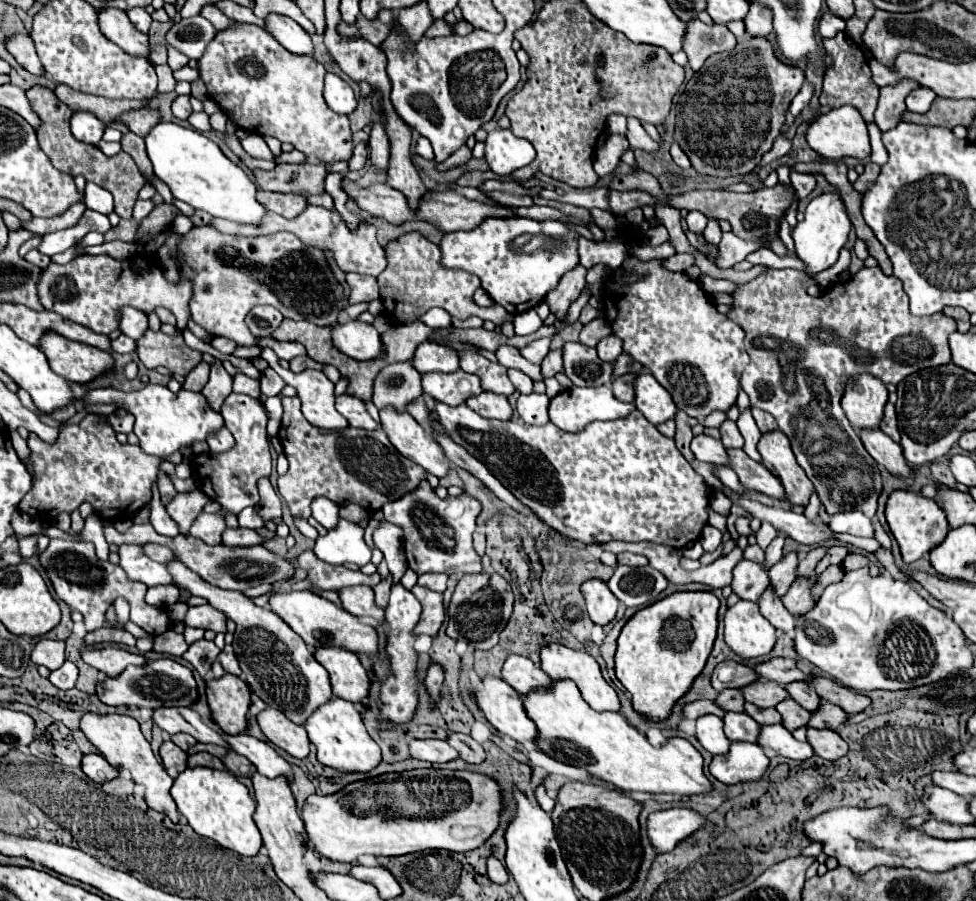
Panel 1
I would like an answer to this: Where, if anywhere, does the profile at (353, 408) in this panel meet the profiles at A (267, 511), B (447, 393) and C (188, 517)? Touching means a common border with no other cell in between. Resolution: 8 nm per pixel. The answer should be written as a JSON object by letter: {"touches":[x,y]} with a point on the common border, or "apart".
{"A":"apart","B":"apart","C":"apart"}

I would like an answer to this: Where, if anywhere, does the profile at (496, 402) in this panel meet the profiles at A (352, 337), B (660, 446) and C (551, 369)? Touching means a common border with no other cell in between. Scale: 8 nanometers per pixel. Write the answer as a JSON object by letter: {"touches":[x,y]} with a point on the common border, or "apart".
{"A":"apart","B":{"touches":[486,416]},"C":"apart"}

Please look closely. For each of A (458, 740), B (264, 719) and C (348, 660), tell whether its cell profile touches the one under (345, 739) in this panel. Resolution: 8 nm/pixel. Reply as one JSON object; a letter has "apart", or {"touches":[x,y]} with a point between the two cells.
{"A":"apart","B":{"touches":[307,734]},"C":{"touches":[344,699]}}

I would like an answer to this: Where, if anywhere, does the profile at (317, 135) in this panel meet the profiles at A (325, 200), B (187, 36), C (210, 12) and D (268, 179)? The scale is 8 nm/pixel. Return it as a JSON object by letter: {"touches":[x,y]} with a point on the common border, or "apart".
{"A":"apart","B":{"touches":[207,45]},"C":{"touches":[228,28]},"D":{"touches":[317,160]}}

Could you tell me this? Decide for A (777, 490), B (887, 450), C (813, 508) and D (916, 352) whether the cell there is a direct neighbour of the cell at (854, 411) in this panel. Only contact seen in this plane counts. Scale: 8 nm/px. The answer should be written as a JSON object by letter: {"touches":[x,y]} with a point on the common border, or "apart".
{"A":"apart","B":{"touches":[867,428]},"C":"apart","D":{"touches":[845,415]}}

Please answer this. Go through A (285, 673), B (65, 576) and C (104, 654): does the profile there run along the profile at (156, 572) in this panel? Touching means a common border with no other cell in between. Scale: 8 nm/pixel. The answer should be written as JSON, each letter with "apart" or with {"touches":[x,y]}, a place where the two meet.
{"A":{"touches":[171,574]},"B":{"touches":[132,578]},"C":"apart"}

